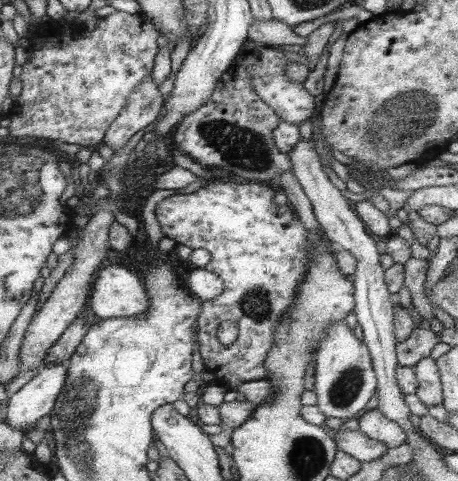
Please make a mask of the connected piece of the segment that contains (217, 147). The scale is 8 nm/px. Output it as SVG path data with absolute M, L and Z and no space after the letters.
M244 66L234 67L224 74L212 97L176 127L173 143L204 168L216 165L238 175L238 180L278 188L277 179L283 171L293 171L293 162L274 139L274 130L282 117L257 94L253 78L250 68Z

